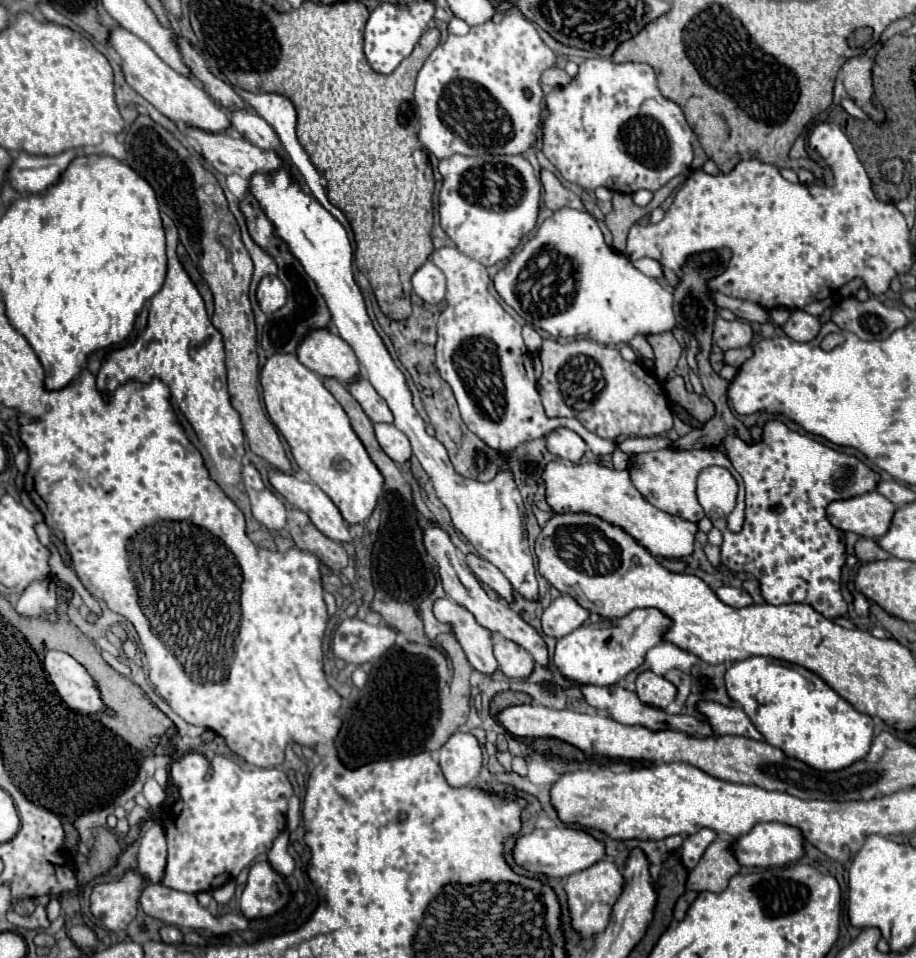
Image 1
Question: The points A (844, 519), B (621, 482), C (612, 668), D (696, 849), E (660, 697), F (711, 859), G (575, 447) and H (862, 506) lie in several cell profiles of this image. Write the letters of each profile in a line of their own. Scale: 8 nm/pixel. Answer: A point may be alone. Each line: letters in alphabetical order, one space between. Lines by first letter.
A H
B
C
D
E
F
G

